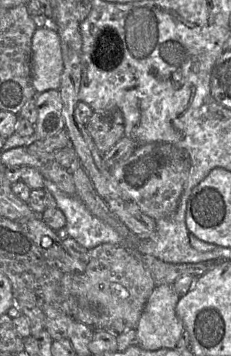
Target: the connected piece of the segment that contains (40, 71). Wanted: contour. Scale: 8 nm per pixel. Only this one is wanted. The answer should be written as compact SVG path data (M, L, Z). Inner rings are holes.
M37 28L32 37L32 85L36 93L59 90L63 67L57 31Z

